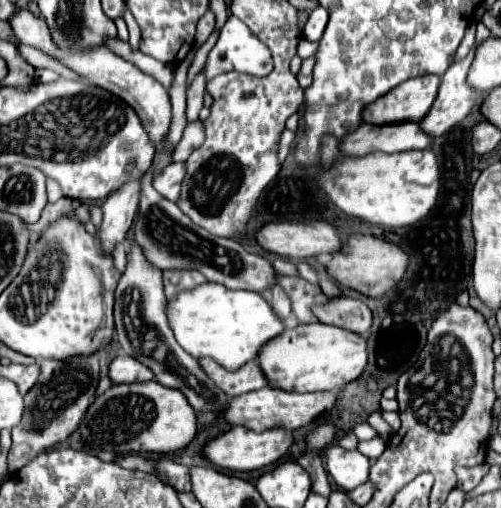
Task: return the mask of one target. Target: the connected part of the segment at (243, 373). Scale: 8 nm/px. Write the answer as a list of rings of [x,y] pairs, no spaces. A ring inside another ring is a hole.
[[[203,357],[201,367],[205,369],[205,373],[217,383],[219,389],[223,389],[229,397],[237,397],[255,389],[263,389],[269,385],[269,379],[265,377],[265,373],[259,367],[259,361],[249,361],[245,363],[245,367],[237,369],[237,371],[225,371],[217,361]]]

